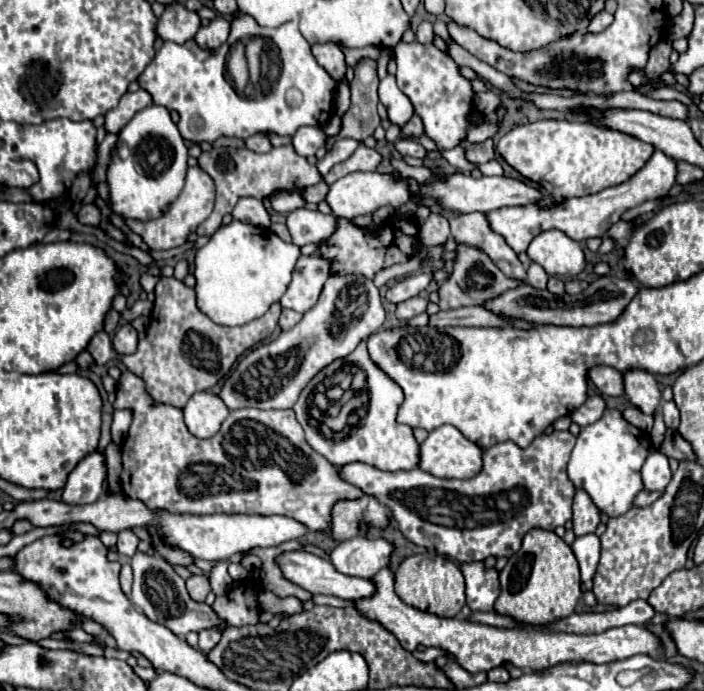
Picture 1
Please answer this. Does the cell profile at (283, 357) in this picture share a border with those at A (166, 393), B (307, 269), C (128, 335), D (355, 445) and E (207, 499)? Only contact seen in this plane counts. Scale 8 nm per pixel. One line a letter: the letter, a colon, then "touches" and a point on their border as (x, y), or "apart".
A: touches (242, 355)
B: touches (319, 296)
C: apart
D: touches (324, 367)
E: touches (261, 408)

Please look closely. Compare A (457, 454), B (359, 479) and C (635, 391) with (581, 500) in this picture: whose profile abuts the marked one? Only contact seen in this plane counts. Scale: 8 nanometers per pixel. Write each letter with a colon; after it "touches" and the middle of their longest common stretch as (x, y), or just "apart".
A: apart
B: touches (572, 504)
C: apart

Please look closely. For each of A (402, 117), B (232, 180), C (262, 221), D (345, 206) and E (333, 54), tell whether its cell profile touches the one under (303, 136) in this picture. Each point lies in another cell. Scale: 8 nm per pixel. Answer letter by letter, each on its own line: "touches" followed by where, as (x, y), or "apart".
A: apart
B: touches (296, 152)
C: apart
D: apart
E: apart

